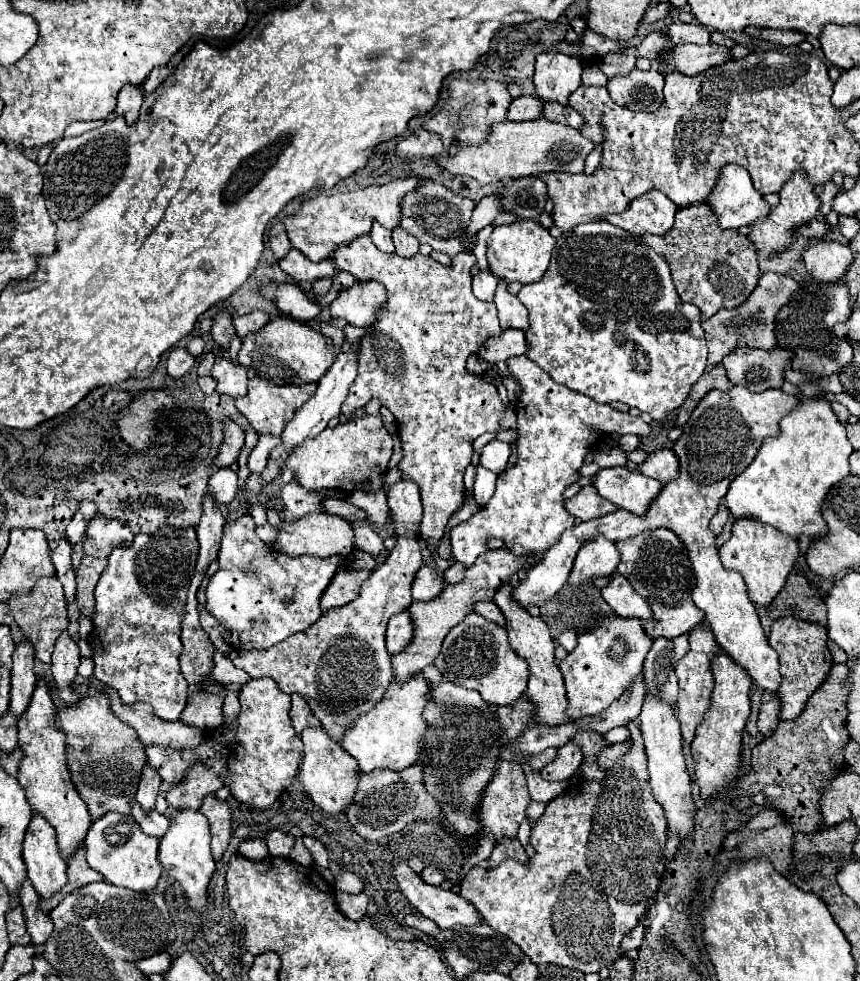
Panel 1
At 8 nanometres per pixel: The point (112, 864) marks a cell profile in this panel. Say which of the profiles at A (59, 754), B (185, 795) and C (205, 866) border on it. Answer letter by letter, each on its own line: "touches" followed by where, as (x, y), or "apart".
A: touches (86, 833)
B: apart
C: touches (157, 855)

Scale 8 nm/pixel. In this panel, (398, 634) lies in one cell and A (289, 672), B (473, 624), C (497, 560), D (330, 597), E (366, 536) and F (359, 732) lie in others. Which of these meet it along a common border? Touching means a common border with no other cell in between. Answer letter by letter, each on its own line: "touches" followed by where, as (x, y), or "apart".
A: touches (386, 628)
B: apart
C: touches (412, 634)
D: apart
E: apart
F: apart

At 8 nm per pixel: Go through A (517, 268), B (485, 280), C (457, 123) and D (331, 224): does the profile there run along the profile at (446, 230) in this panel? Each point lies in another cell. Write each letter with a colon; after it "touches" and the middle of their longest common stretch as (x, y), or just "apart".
A: apart
B: apart
C: apart
D: touches (404, 196)

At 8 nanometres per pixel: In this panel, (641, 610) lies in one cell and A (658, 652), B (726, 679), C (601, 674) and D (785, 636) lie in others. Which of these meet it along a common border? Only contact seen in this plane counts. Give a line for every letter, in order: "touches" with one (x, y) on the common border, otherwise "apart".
A: apart
B: apart
C: touches (626, 616)
D: apart

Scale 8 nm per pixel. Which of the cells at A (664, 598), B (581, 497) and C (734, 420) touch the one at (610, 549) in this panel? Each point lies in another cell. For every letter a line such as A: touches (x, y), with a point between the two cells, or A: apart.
A: touches (620, 555)
B: apart
C: touches (582, 545)

